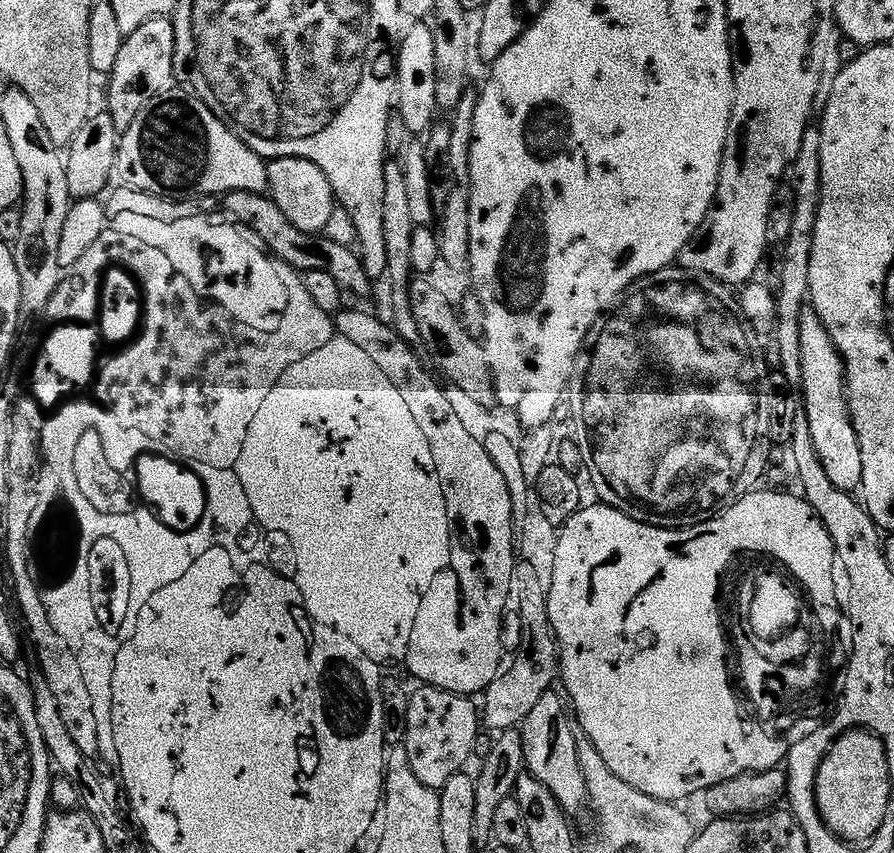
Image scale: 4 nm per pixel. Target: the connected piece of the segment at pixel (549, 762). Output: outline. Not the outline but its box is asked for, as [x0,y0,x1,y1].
[524,690,588,814]

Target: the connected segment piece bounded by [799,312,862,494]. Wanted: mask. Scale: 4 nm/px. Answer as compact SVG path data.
M812 312L801 314L801 344L802 374L799 387L804 388L802 408L807 413L810 438L814 438L814 450L818 450L818 458L822 462L822 470L826 470L826 478L830 478L830 482L834 482L838 490L855 493L862 485L860 452L856 452L856 436L852 436L852 424L848 424L848 412L844 412L844 384L840 384L840 360L836 360L836 352L832 352L832 344L828 344L828 336L824 336L824 328L820 328L820 320L816 320Z

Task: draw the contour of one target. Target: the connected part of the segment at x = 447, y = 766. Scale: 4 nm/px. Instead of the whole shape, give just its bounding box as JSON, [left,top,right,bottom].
[409,691,482,790]

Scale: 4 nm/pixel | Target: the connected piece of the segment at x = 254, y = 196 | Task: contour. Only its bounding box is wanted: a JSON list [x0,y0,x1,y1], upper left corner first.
[222,192,374,298]

